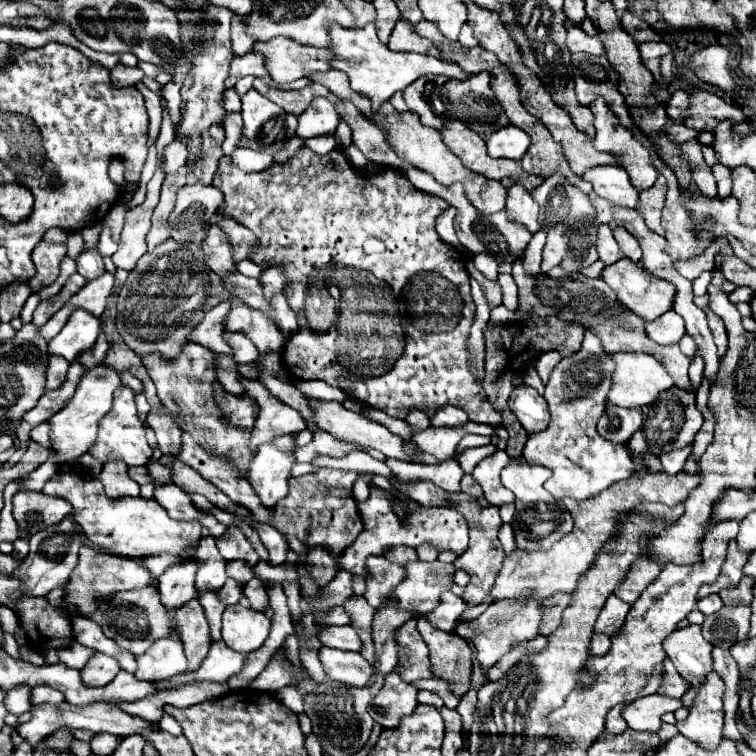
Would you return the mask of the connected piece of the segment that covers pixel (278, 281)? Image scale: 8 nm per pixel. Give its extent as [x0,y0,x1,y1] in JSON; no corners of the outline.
[258,268,286,302]

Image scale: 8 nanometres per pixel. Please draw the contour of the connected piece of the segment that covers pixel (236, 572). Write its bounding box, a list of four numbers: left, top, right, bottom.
[228,560,254,586]

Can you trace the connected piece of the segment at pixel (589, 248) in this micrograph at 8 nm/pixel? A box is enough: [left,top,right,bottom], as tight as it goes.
[532,176,598,274]

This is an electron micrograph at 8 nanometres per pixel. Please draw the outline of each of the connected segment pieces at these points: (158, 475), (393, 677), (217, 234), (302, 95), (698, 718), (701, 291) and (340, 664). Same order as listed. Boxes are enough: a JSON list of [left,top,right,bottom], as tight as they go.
[[148,462,172,484],[368,670,418,728],[202,224,236,278],[252,80,330,116],[676,672,724,750],[692,271,712,296],[318,646,372,688]]

